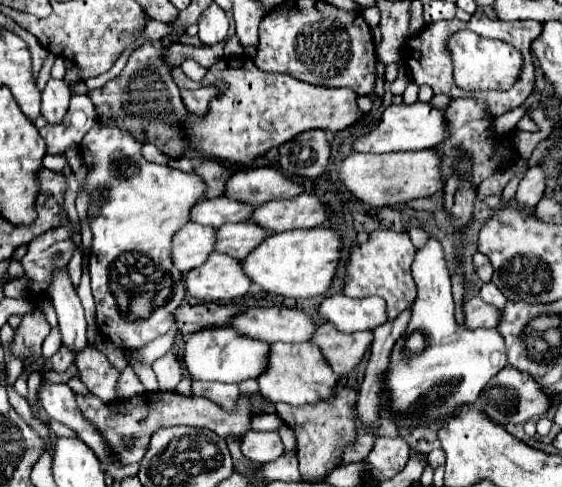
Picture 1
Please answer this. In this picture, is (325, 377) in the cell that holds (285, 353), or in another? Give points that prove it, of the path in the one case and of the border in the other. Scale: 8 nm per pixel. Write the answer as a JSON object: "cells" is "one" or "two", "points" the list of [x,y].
{"cells":"one","points":[[304,362]]}

